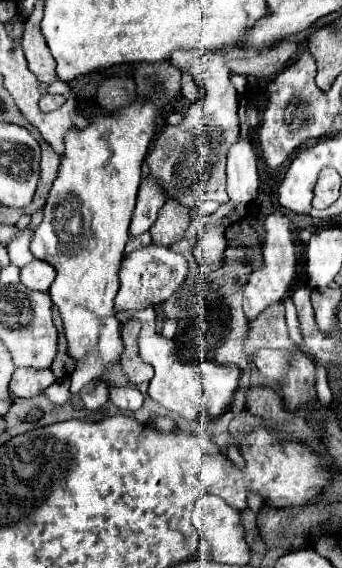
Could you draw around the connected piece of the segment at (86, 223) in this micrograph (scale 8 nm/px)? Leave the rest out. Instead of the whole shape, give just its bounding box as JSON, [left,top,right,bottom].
[30,99,158,393]

